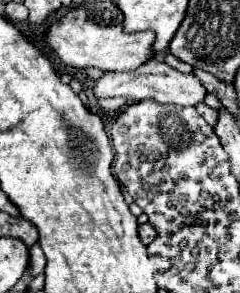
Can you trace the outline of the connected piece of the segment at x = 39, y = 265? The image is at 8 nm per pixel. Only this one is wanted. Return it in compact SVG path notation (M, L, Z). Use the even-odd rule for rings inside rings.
M39 243L34 244L30 250L30 265L32 269L32 276L35 277L40 273L44 272L46 266L46 258L45 255L39 245Z

